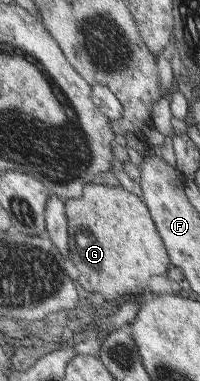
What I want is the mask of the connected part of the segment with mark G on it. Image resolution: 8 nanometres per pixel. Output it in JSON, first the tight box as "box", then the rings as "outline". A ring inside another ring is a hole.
{"box":[64,181,167,301],"outline":[[[93,181],[83,189],[83,196],[64,200],[67,223],[68,260],[78,271],[82,288],[96,291],[103,300],[114,301],[122,295],[144,293],[148,279],[166,274],[167,249],[142,201],[128,191]]]}

